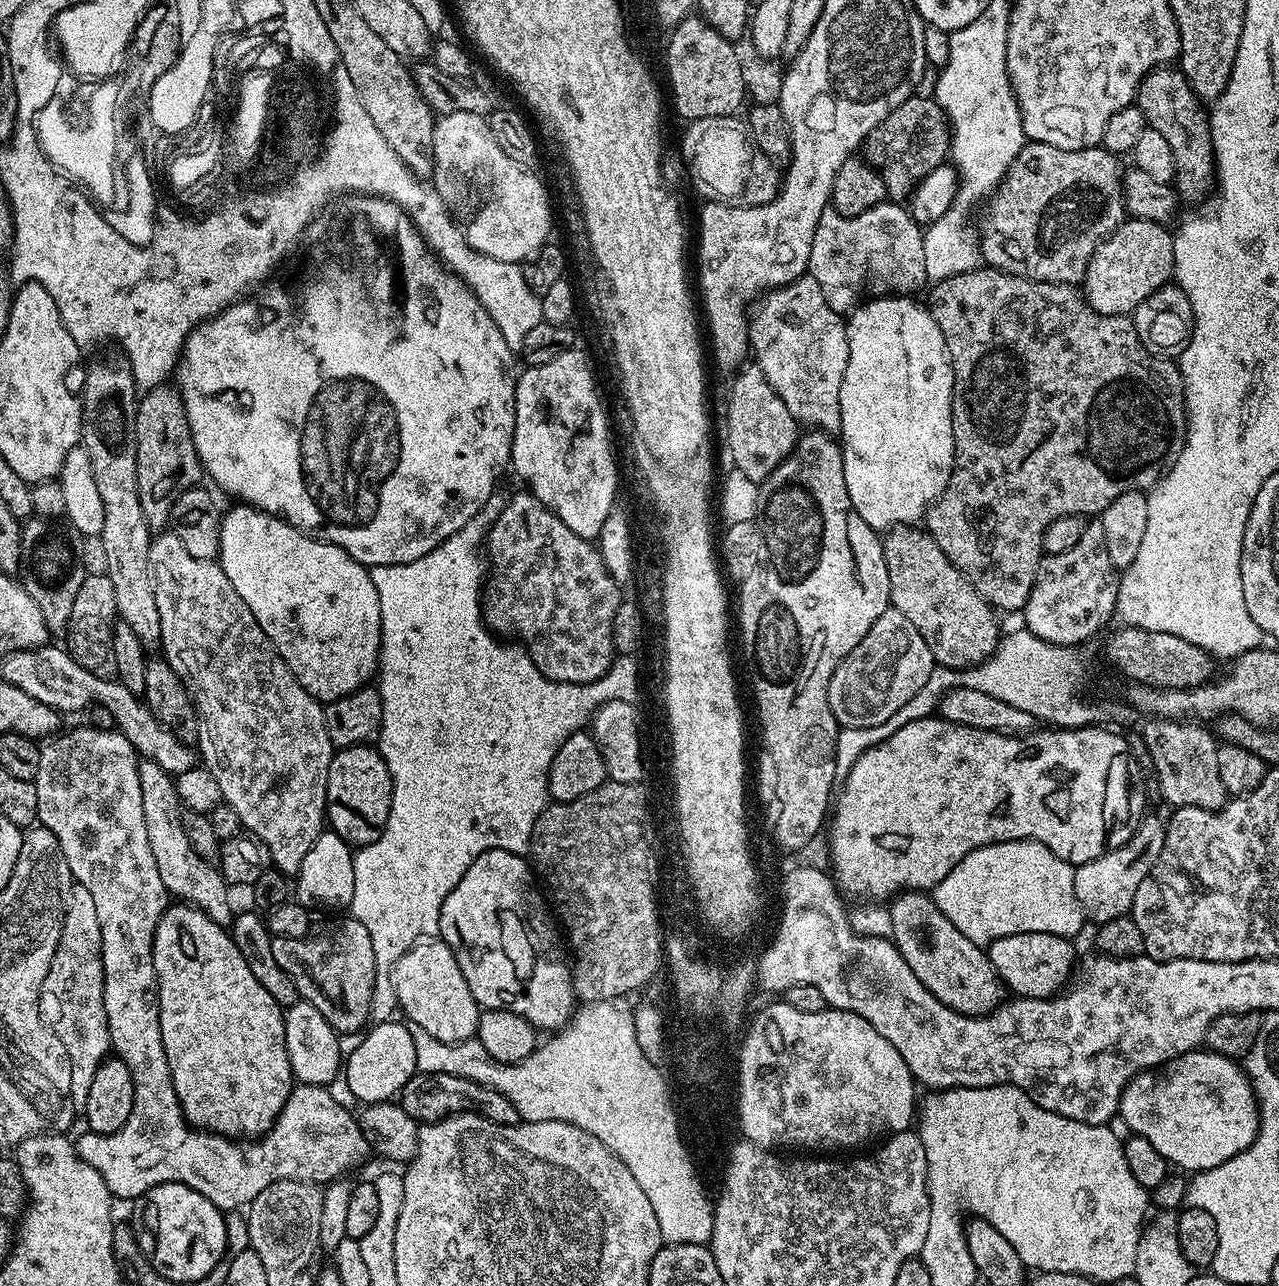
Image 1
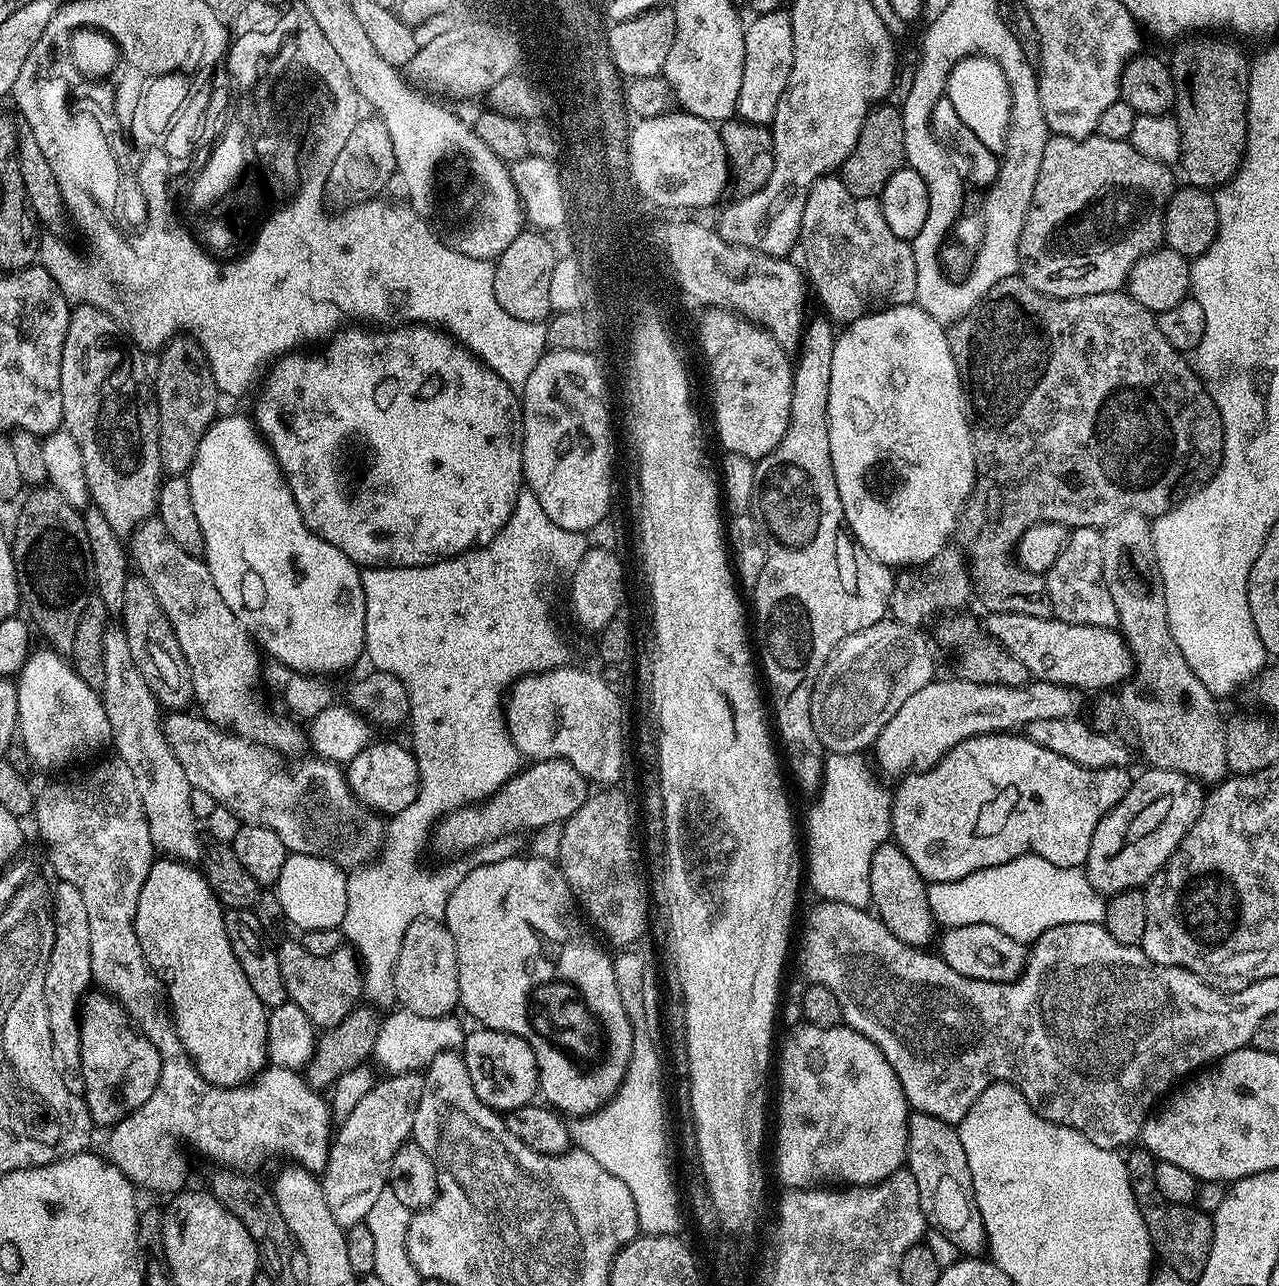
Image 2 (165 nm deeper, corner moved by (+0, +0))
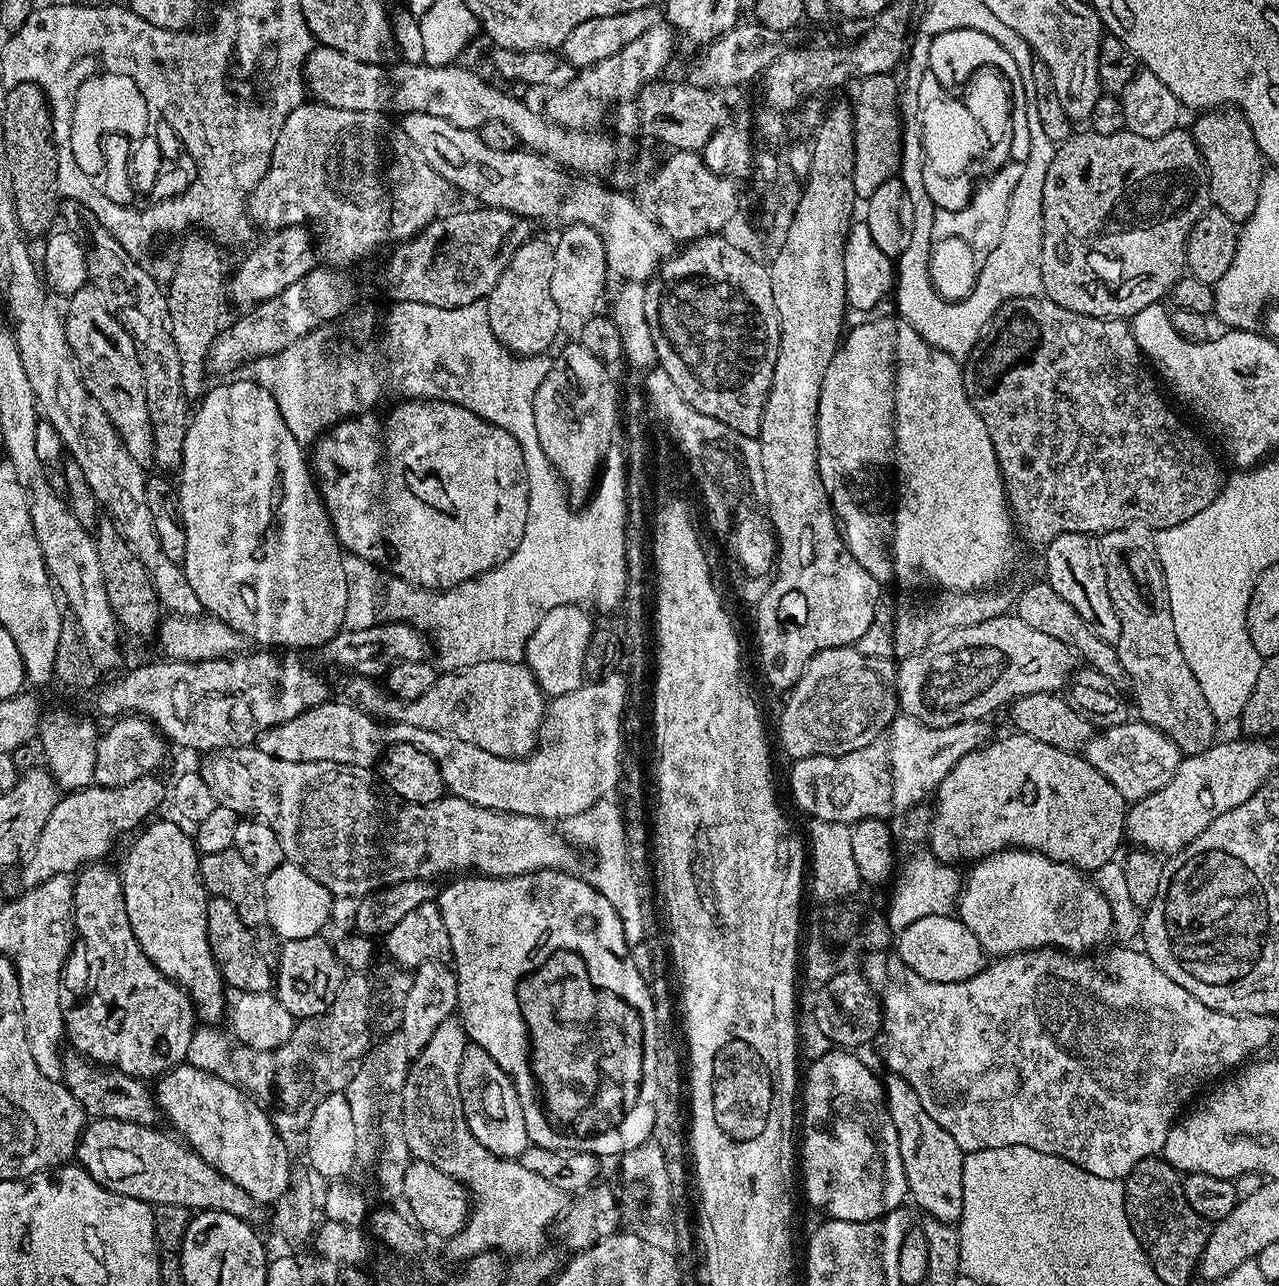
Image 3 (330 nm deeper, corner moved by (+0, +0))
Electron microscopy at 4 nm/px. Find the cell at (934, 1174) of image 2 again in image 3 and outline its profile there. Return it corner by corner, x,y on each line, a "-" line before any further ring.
891,1074
883,1077
884,1103
888,1105
890,1122
898,1134
902,1166
906,1170
908,1196
927,1217
955,1225
962,1214
962,1170
966,1153
960,1149
958,1142
922,1110
918,1102
918,1093
906,1078

